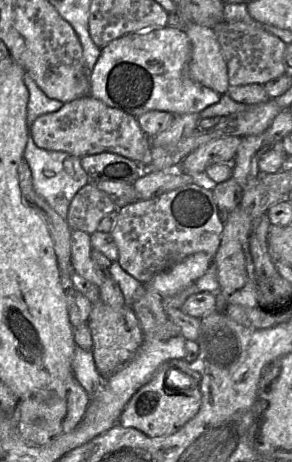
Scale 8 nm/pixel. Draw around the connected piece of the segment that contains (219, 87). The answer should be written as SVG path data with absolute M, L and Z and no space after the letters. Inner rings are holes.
M194 22L184 26L192 45L190 77L197 83L225 94L230 87L228 70L213 28Z

